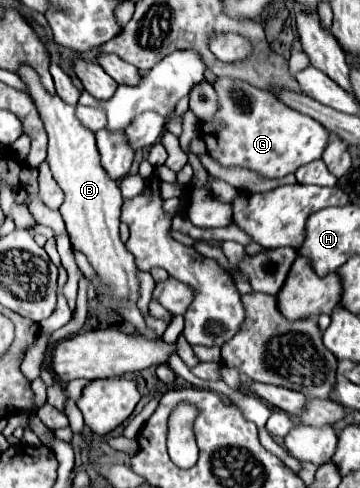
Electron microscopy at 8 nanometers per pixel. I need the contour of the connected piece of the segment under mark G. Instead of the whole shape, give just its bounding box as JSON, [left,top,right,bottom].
[200,77,330,179]

